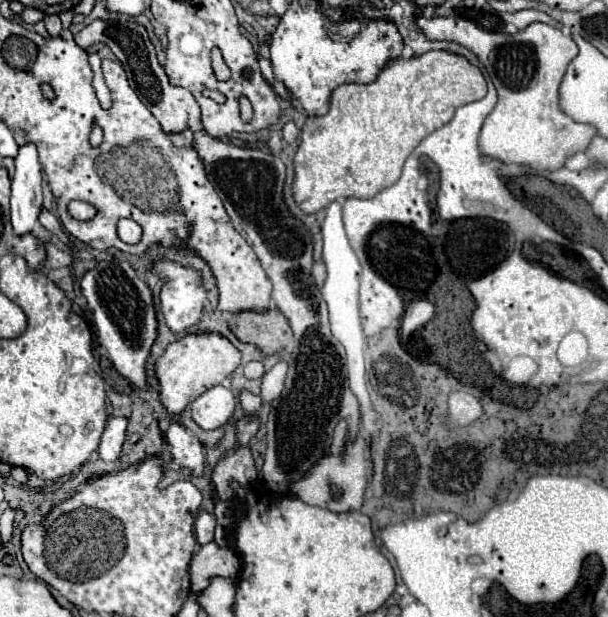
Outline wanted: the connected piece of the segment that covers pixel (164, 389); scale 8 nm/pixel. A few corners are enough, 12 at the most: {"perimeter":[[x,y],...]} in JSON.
{"perimeter":[[186,335],[156,361],[160,403],[180,415],[228,379],[240,351]]}

